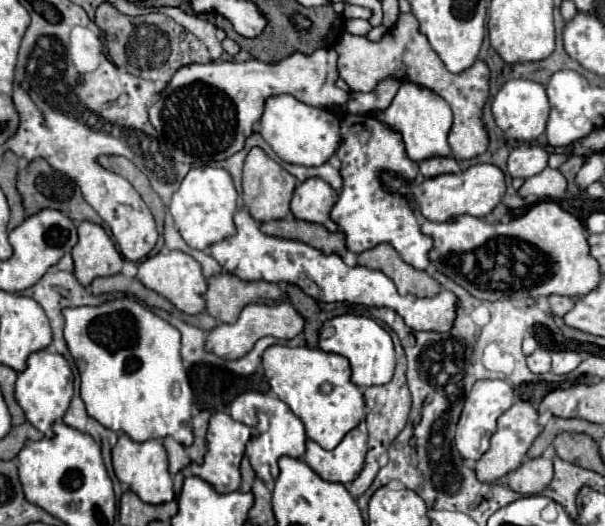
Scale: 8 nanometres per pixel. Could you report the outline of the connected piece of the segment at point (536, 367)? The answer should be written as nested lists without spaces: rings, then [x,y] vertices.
[[[536,348],[536,352],[532,356],[528,356],[526,360],[528,360],[528,368],[534,374],[550,372],[550,354],[544,348]]]

